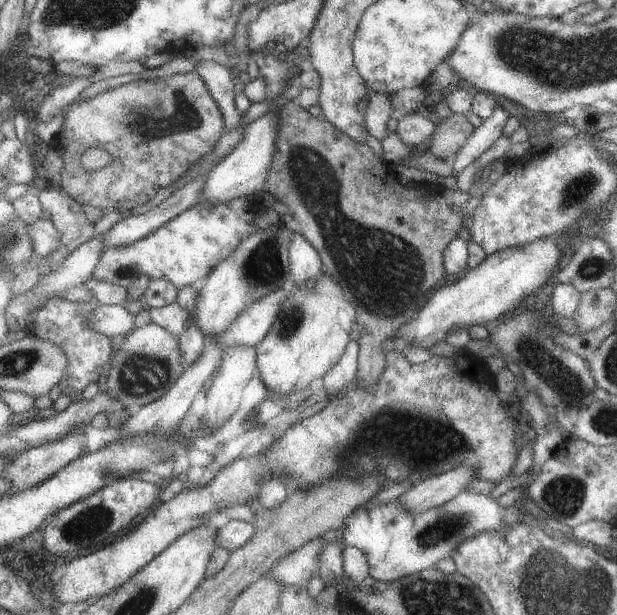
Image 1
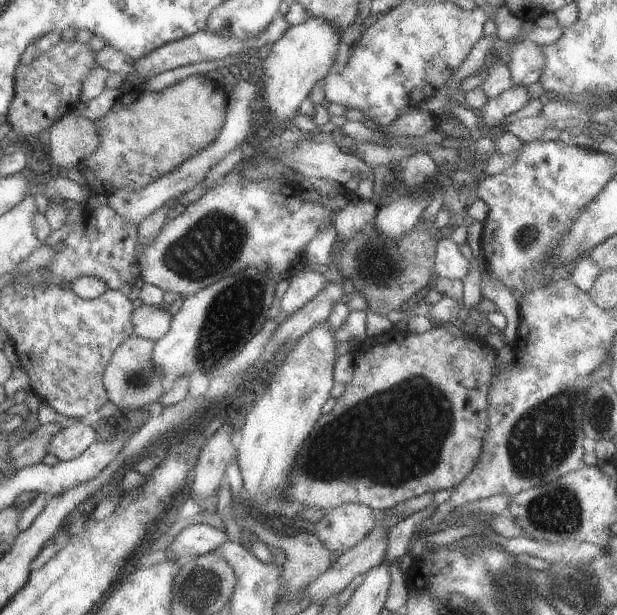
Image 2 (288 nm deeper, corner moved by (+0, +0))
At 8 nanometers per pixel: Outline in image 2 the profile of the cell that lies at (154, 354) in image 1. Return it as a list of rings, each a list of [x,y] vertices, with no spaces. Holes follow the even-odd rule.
[[[129,336],[109,358],[105,372],[103,372],[103,386],[107,392],[109,402],[117,406],[117,410],[135,410],[143,408],[149,404],[159,402],[159,398],[165,394],[163,386],[163,374],[161,370],[153,364],[151,352],[153,352],[155,340],[139,338],[139,336]]]

